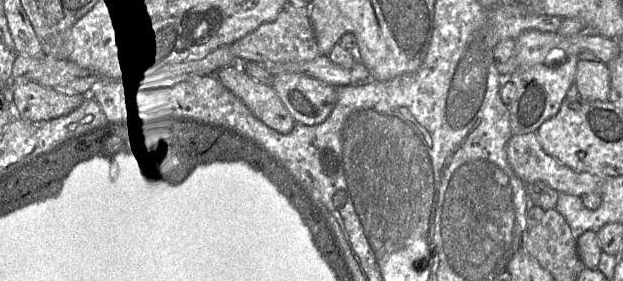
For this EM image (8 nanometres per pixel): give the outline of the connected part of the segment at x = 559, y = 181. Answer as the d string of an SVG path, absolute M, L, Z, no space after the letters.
M535 132L512 135L506 144L507 160L515 175L525 184L544 182L558 192L581 197L587 193L600 194L607 178L575 171L548 155L541 147Z

